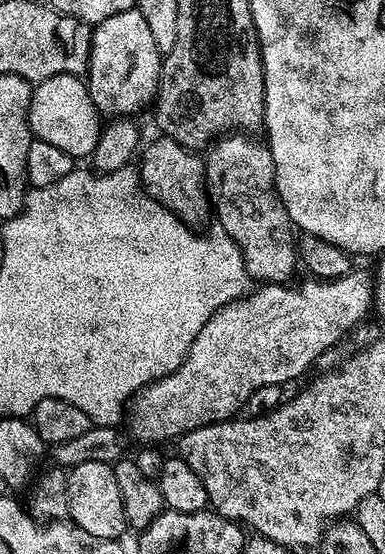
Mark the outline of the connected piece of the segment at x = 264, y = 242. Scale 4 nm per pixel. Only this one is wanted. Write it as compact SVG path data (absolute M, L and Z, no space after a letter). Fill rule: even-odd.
M223 134L206 149L203 172L207 176L207 195L217 220L219 216L218 227L241 250L248 277L255 282L285 284L292 279L290 276L297 269L297 236L275 188L275 167L271 149L262 139L251 139L255 138L247 134Z

